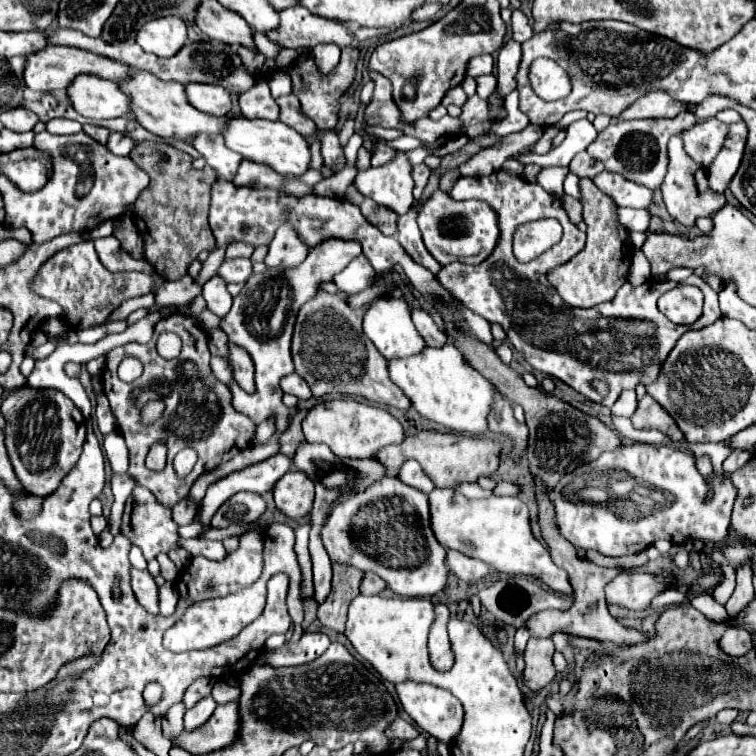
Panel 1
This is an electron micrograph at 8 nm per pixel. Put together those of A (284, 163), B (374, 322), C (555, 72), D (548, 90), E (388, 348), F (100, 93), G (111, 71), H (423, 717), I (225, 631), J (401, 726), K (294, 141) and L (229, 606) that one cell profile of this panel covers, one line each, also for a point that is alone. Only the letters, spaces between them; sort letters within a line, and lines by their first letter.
A K
B E
C D
F
G
H
I L
J

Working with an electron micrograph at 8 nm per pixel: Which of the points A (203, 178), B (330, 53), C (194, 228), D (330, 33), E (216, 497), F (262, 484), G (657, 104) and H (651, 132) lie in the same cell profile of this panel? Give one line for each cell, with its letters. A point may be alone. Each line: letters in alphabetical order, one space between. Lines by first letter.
A C
B
D
E F
G
H

